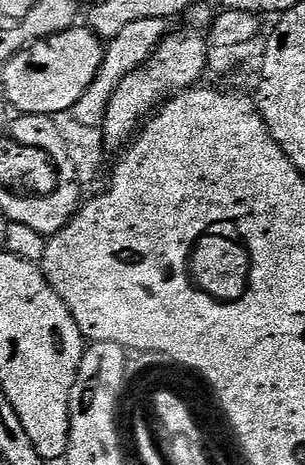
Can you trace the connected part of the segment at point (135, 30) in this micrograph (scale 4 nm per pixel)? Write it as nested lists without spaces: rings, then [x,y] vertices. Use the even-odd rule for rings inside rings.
[[[143,18],[134,20],[126,25],[122,31],[106,45],[103,64],[97,73],[97,78],[92,81],[87,92],[74,104],[72,112],[85,126],[102,127],[106,118],[106,108],[114,96],[115,90],[127,75],[137,70],[150,58],[158,44],[171,30],[170,21],[166,18]]]

